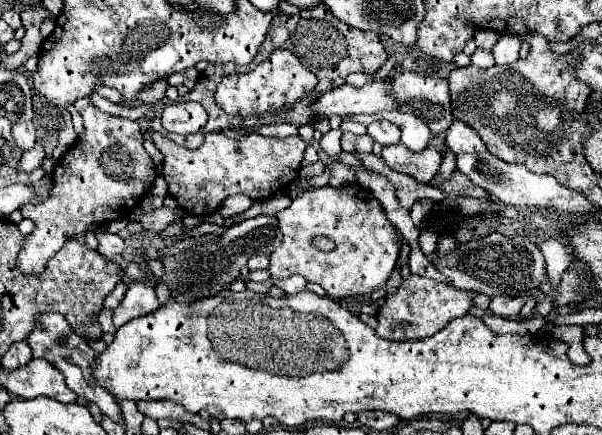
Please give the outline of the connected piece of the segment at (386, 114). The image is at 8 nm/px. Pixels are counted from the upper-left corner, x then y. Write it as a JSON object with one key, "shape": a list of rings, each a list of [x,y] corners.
{"shape":[[[382,111],[375,115],[357,114],[350,115],[350,120],[353,122],[359,122],[366,126],[377,119],[387,119],[391,123],[395,123],[399,129],[401,129],[401,145],[409,147],[411,151],[423,151],[429,143],[429,127],[415,115],[409,115],[409,113],[397,113],[397,111]]]}

